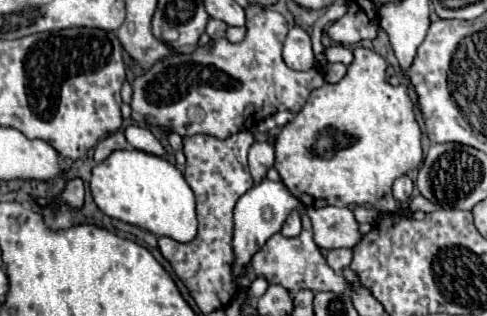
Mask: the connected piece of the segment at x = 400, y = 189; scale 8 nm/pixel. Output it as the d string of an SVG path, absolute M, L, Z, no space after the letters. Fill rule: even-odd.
M400 176L396 178L394 186L392 186L392 194L394 198L400 202L400 204L406 204L412 196L412 190L414 190L414 182L408 178L408 176Z

